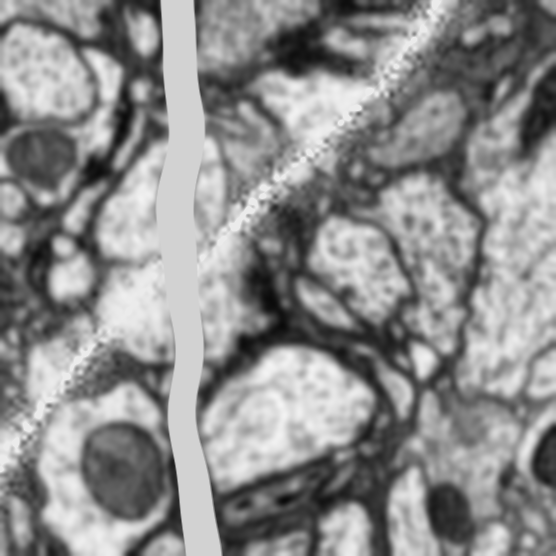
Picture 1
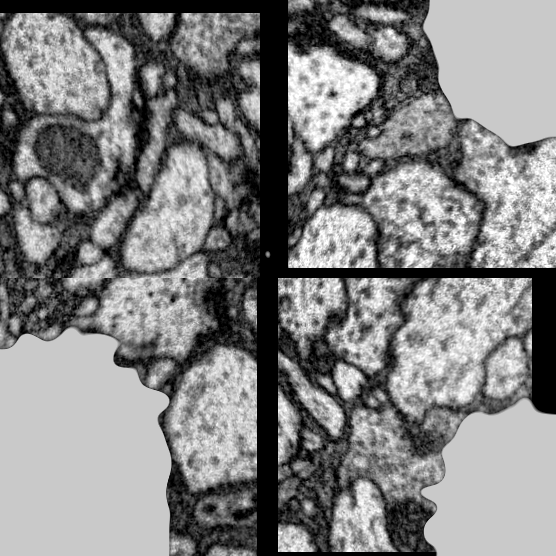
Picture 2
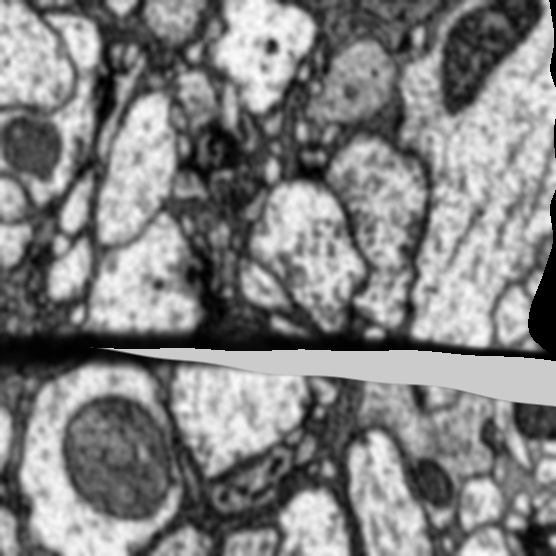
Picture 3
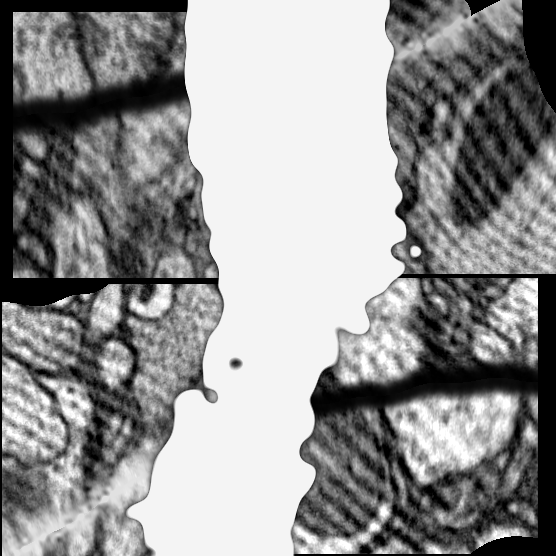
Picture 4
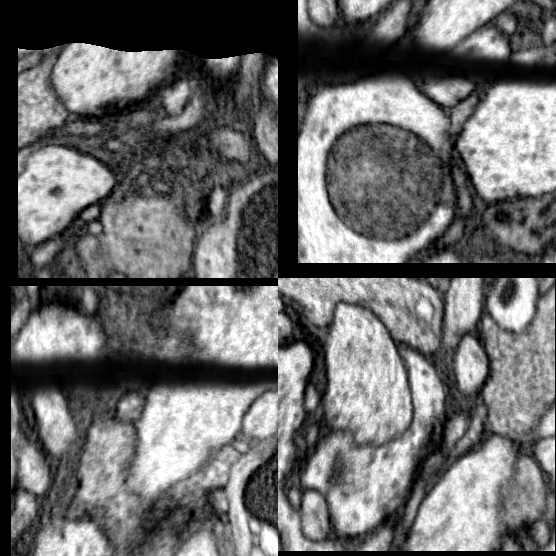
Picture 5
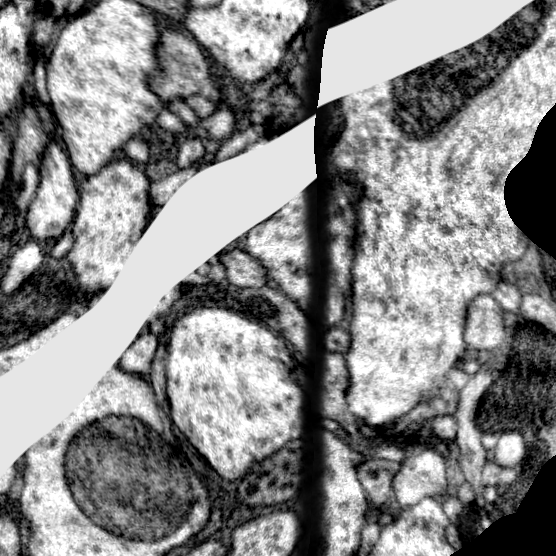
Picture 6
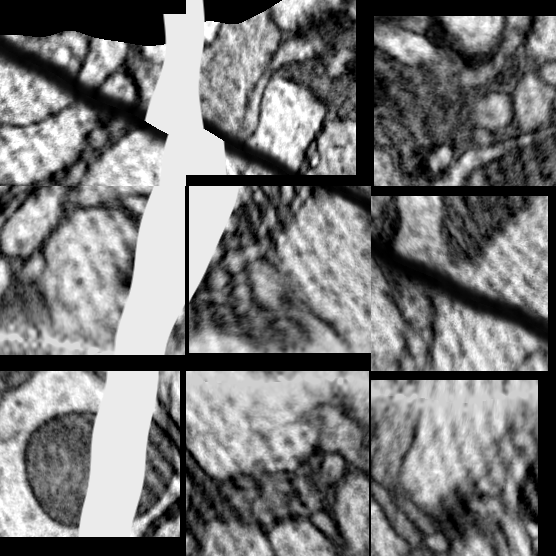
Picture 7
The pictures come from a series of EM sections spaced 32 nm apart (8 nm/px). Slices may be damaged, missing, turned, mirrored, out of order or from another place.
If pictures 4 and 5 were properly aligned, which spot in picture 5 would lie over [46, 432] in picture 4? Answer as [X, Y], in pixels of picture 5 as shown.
[392, 409]

